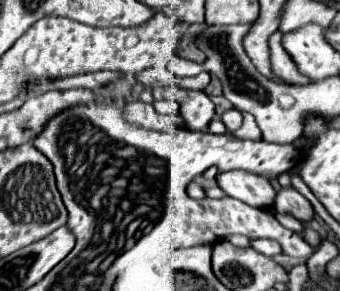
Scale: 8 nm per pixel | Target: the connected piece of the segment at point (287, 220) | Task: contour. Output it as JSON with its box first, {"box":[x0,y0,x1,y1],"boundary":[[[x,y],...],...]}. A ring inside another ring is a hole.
{"box":[274,213,304,233],"boundary":[[[276,213],[274,215],[284,227],[288,227],[288,229],[292,229],[292,231],[298,231],[298,233],[302,233],[304,231],[304,227],[302,227],[302,223],[296,219],[296,217],[292,217],[292,215],[282,215],[282,213]]]}

